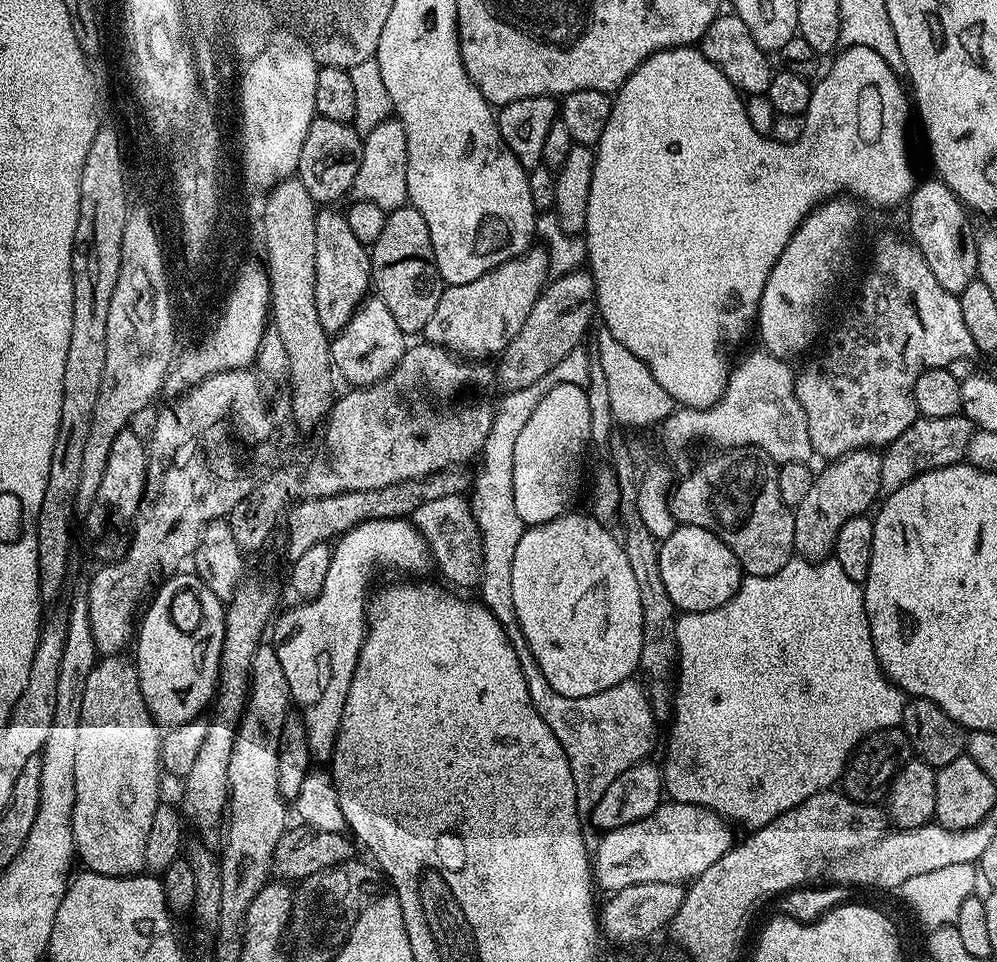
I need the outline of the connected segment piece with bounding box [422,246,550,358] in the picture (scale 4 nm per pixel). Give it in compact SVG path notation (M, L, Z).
M533 246L529 248L523 256L515 256L513 260L508 260L502 266L498 266L494 270L490 270L486 274L482 274L482 278L478 278L474 282L470 282L469 284L449 284L445 287L442 298L438 298L438 307L435 308L434 314L430 318L430 322L426 322L426 326L422 333L423 339L427 341L427 343L437 344L440 348L447 348L449 352L460 358L492 358L488 357L492 355L495 357L497 354L504 351L505 345L511 342L514 336L518 334L518 330L521 330L523 322L525 322L526 318L529 317L536 300L541 296L541 293L549 283L549 280L550 273L548 270L547 247Z

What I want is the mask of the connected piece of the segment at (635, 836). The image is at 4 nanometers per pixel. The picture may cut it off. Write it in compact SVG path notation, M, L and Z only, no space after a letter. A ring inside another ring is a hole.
M662 802L646 818L630 822L630 826L615 828L603 833L594 844L591 853L594 884L604 894L622 890L626 886L638 886L646 882L691 881L702 874L702 870L714 866L722 854L731 850L734 837L729 821L699 808L696 804Z

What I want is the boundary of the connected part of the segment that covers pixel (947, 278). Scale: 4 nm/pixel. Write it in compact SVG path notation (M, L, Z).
M938 178L931 179L921 179L907 201L908 228L912 231L911 239L920 249L922 258L926 258L926 266L930 266L934 278L938 278L942 290L958 294L966 290L972 280L977 279L978 240L975 235L972 237L969 209L952 193L950 186Z

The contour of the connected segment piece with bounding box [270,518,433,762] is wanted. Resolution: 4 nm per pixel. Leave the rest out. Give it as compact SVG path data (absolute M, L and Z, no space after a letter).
M411 519L367 520L355 524L335 541L330 570L326 573L321 593L297 603L297 608L289 612L279 613L270 640L286 673L291 703L300 707L297 708L298 715L304 719L313 761L328 762L332 758L346 694L350 694L350 682L364 645L366 617L370 609L368 587L376 568L390 566L400 572L424 572L432 563L427 539Z

